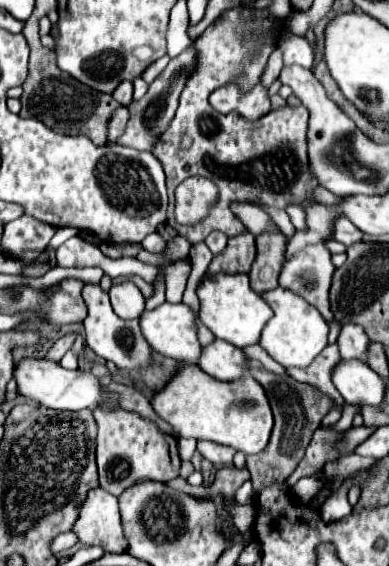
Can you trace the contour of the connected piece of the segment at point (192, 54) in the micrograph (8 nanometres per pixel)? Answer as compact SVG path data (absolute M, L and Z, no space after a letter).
M194 43L190 47L186 47L178 57L174 57L166 69L154 79L154 83L148 87L146 95L138 101L130 101L128 111L130 111L130 121L126 125L126 131L122 133L122 137L118 137L118 145L126 145L138 151L150 151L152 145L160 139L160 133L166 131L166 127L170 125L170 119L176 113L178 107L178 97L186 85L186 77L190 75L190 69L196 67L196 49Z

